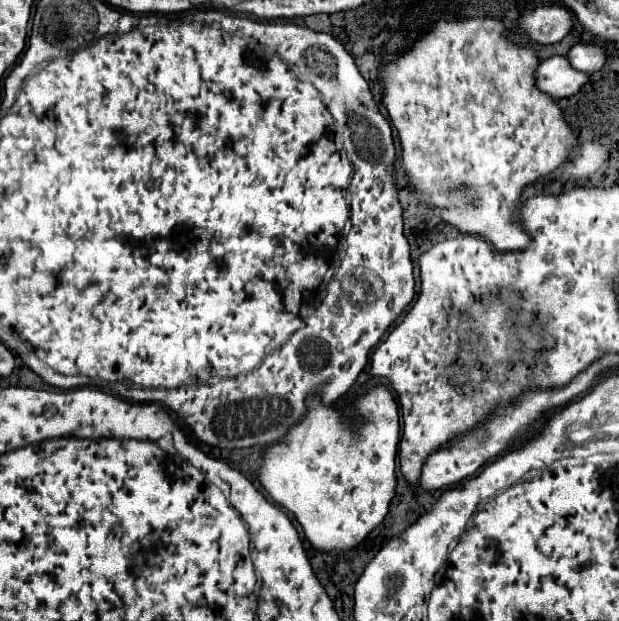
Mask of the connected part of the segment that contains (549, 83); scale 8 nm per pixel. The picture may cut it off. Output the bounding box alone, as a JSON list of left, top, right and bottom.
[536,57,590,99]

